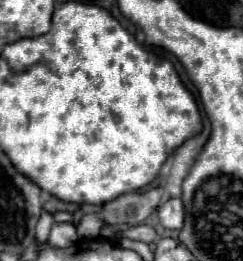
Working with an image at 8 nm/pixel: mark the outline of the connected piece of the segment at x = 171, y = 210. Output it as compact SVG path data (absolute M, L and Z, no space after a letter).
M168 199L158 207L158 219L166 229L182 229L184 205L182 199Z

